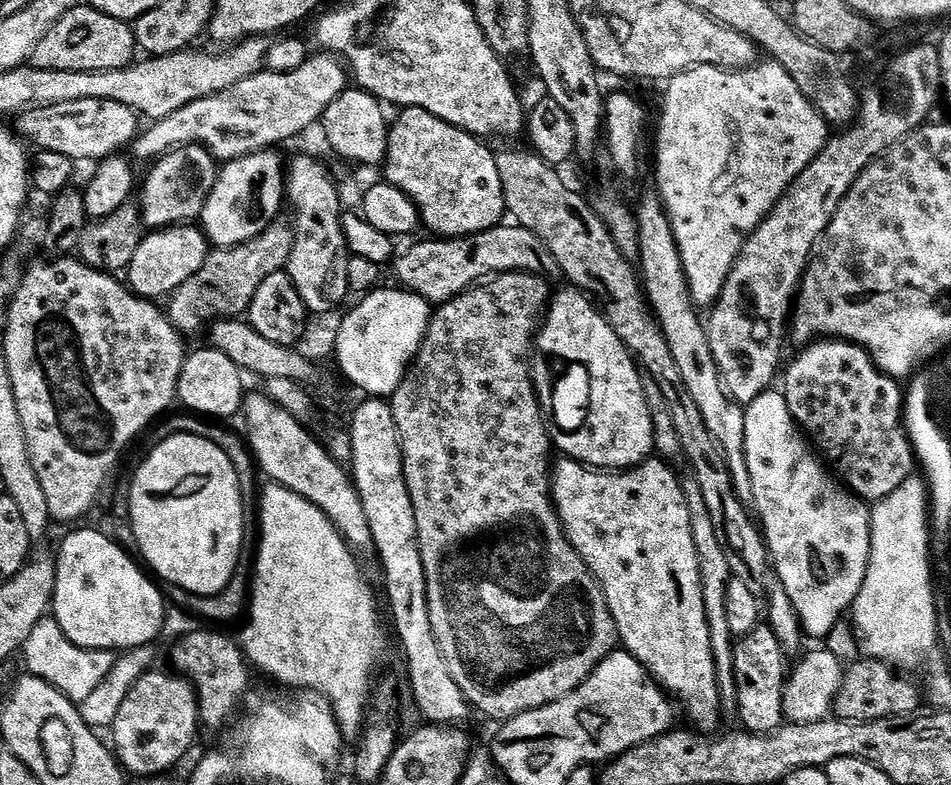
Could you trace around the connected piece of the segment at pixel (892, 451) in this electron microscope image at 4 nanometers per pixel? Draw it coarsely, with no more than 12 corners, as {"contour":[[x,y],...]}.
{"contour":[[859,344],[783,373],[797,425],[861,500],[913,479],[905,389]]}

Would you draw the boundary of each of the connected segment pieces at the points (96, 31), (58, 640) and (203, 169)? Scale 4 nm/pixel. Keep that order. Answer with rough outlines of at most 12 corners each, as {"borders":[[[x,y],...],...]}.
{"borders":[[[77,6],[34,46],[38,70],[105,72],[137,55],[127,20]],[[53,617],[22,647],[27,671],[79,704],[116,665],[70,642]],[[199,144],[173,148],[138,192],[145,229],[203,217],[218,161]]]}

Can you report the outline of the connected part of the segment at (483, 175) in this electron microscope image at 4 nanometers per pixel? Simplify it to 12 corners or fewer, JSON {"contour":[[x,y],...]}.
{"contour":[[421,108],[388,133],[383,179],[437,237],[506,216],[487,143]]}

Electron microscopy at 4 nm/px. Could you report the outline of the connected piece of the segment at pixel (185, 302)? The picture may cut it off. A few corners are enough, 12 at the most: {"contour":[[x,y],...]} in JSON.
{"contour":[[273,221],[250,242],[213,249],[173,292],[169,319],[196,333],[213,308],[247,313],[287,267],[294,229]]}

